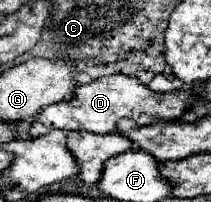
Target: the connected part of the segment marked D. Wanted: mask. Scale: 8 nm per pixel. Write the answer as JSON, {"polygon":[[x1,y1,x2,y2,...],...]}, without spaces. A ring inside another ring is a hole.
{"polygon":[[110,75,110,77,98,77,92,83,78,85,74,91,74,97,70,101,62,101,58,105,48,105,38,113,38,117,32,121,30,137,34,135,34,127,44,125,52,129,82,129,90,133,112,133,116,129,118,119,130,117,138,125,148,125,156,119,178,119,188,105,194,101,194,95,190,89,172,91,172,93,156,93,150,91,146,85,136,81,136,77,126,75]]}

